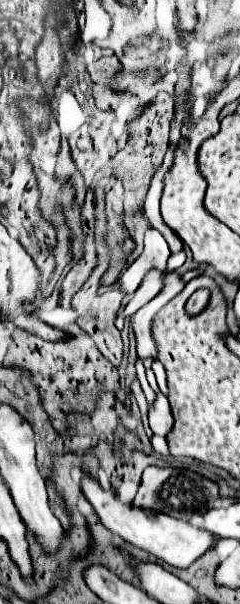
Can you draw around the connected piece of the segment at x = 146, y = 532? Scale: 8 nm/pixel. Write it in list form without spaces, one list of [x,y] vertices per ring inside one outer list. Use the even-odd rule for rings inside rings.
[[[83,477],[81,479],[81,487],[83,487],[83,493],[87,497],[87,501],[93,505],[95,513],[99,515],[99,519],[103,521],[103,525],[119,535],[123,541],[155,555],[157,559],[165,561],[167,565],[173,565],[173,567],[189,567],[193,561],[197,561],[201,555],[205,555],[211,547],[215,547],[215,543],[219,541],[219,537],[211,535],[209,531],[203,531],[203,529],[197,529],[193,525],[187,525],[179,519],[173,519],[169,515],[163,515],[163,513],[145,513],[133,505],[123,505],[117,495],[113,493],[107,493],[101,489],[101,485],[97,481],[93,481],[91,477]]]

